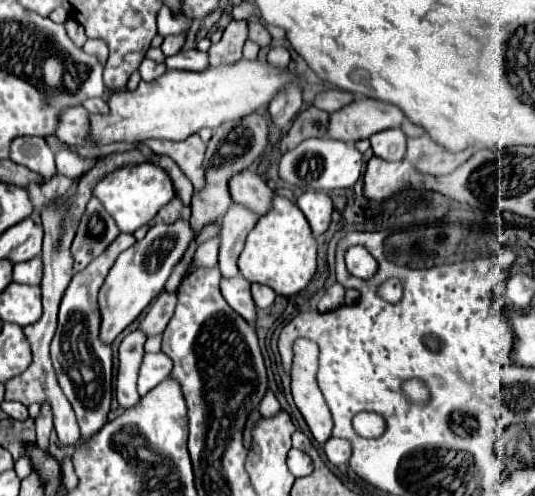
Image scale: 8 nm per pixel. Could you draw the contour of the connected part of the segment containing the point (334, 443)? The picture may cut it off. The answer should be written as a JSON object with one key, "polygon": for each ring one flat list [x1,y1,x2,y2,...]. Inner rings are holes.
{"polygon":[[331,438,331,440,327,440,327,444,323,448,325,448,325,454,327,454,329,462,335,464,335,466,347,464,349,458,351,458,351,444,347,444,347,440]]}

